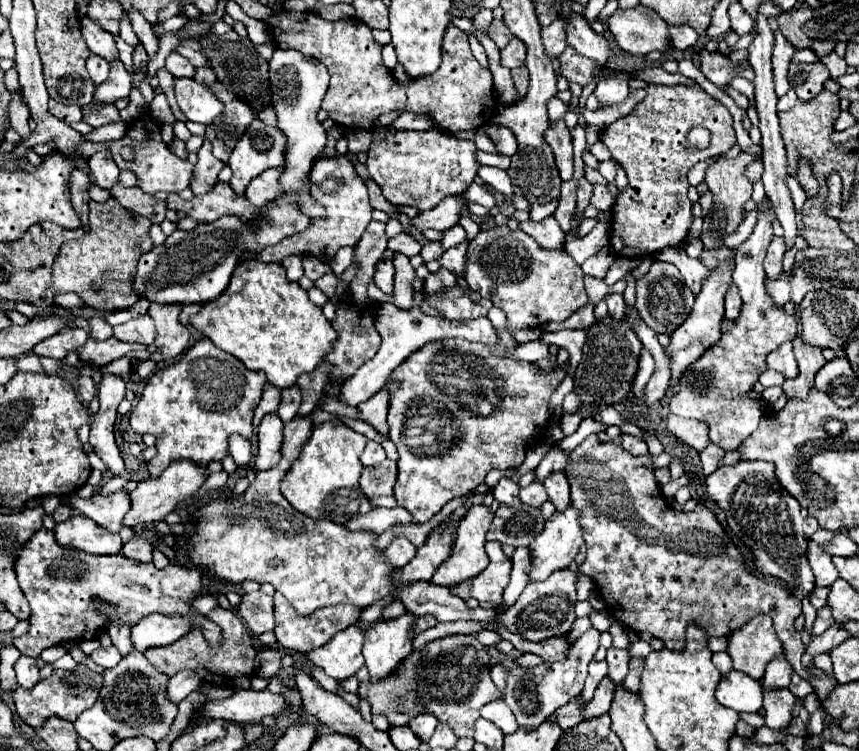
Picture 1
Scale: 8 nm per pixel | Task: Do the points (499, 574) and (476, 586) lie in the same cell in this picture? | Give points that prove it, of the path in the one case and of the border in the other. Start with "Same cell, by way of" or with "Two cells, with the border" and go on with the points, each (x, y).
Same cell, by way of (488, 575)

